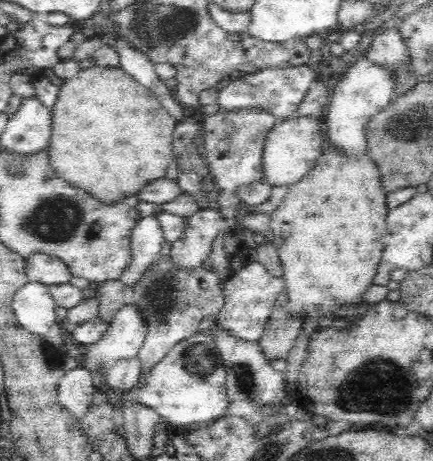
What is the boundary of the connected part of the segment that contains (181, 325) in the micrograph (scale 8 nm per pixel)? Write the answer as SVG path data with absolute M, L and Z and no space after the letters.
M171 253L163 259L154 260L153 264L142 274L136 285L130 290L128 304L140 313L141 324L146 325L146 337L142 348L137 354L141 360L142 372L146 372L150 366L158 364L158 360L166 356L167 352L176 344L195 336L201 331L198 329L200 322L206 316L218 315L225 304L224 284L220 282L220 276L214 268L206 268L199 265L197 268L180 268L173 261Z

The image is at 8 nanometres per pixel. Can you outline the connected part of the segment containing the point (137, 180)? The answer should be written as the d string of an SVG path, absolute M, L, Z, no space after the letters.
M94 65L87 69L82 69L74 78L68 79L64 85L60 87L56 102L51 108L51 137L46 153L50 161L50 167L54 169L54 174L60 176L58 179L66 180L70 187L74 189L82 188L86 195L100 201L102 205L109 207L115 205L120 200L130 197L138 197L143 188L152 184L155 180L166 176L168 165L174 158L173 136L177 121L174 117L160 104L157 98L144 86L137 84L132 77L124 72L120 67L104 68L100 65Z

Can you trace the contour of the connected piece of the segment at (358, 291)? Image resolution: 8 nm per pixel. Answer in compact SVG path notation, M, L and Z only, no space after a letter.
M330 145L308 174L288 187L282 202L270 213L267 231L283 270L280 278L283 281L282 295L286 301L287 318L300 321L316 320L314 316L330 318L330 326L338 328L340 332L352 332L360 316L358 304L362 303L362 296L368 288L375 284L380 268L385 247L385 218L389 211L385 196L378 167L368 156L356 161L342 160L338 151Z

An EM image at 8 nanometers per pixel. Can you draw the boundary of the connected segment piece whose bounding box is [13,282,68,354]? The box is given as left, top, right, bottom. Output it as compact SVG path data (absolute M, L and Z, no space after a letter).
M27 282L13 297L13 311L19 326L51 343L61 354L68 354L66 332L56 320L56 306L49 285L41 282Z

